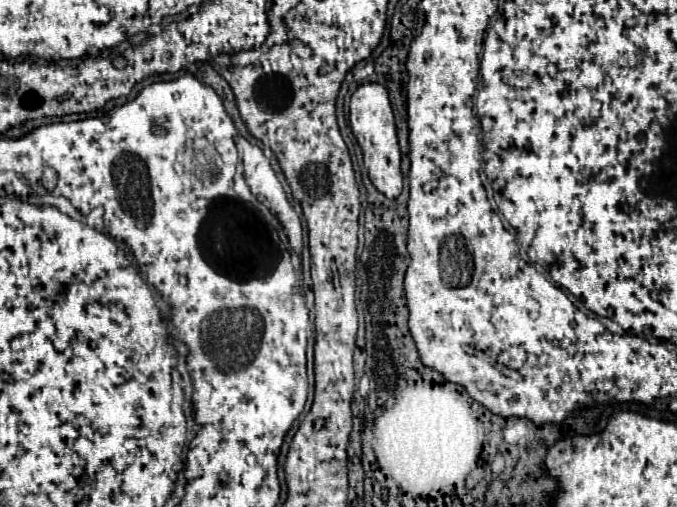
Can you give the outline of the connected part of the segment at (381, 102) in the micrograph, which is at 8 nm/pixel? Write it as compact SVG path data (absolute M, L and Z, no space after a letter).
M366 83L356 89L356 93L350 99L350 127L354 137L358 139L358 145L362 147L364 165L368 169L368 177L372 185L388 199L396 199L402 191L404 179L400 173L400 147L396 139L394 113L392 113L388 93L382 85Z

